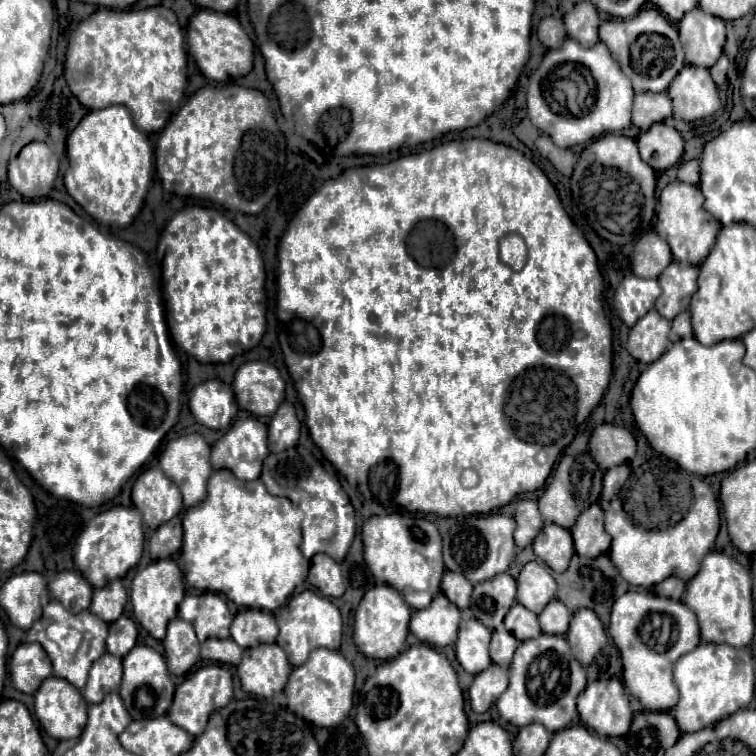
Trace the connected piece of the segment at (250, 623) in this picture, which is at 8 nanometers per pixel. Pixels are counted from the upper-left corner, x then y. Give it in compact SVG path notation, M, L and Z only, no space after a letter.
M244 609L236 615L230 637L240 647L258 647L262 643L272 643L278 635L278 625L270 613L260 609Z

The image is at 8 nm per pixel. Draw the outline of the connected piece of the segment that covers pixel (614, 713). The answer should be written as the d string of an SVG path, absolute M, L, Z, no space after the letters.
M618 677L588 683L578 695L578 713L584 725L606 737L626 735L632 721L628 695Z

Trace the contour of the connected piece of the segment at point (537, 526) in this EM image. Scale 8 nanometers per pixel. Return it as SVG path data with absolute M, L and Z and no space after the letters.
M532 499L518 501L514 517L516 517L516 523L518 523L516 533L514 533L514 541L516 541L518 547L528 547L544 525L540 511L536 507L536 501L532 501Z

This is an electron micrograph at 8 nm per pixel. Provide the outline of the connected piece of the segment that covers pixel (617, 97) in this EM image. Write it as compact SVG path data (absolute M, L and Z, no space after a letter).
M568 37L562 43L562 47L552 49L544 55L538 69L552 69L552 67L556 67L556 63L578 63L578 65L586 65L590 69L592 77L596 79L596 87L598 87L596 105L588 115L562 117L562 115L556 115L550 111L550 107L546 105L546 101L542 97L542 91L528 91L528 115L530 115L532 125L536 125L544 133L548 133L558 147L572 147L578 143L586 143L594 137L600 137L602 133L618 133L618 131L630 127L630 109L632 109L632 99L634 99L632 83L628 83L628 77L620 71L620 65L612 59L612 55L610 55L608 47L604 47L604 43L598 41L594 47L586 49Z

